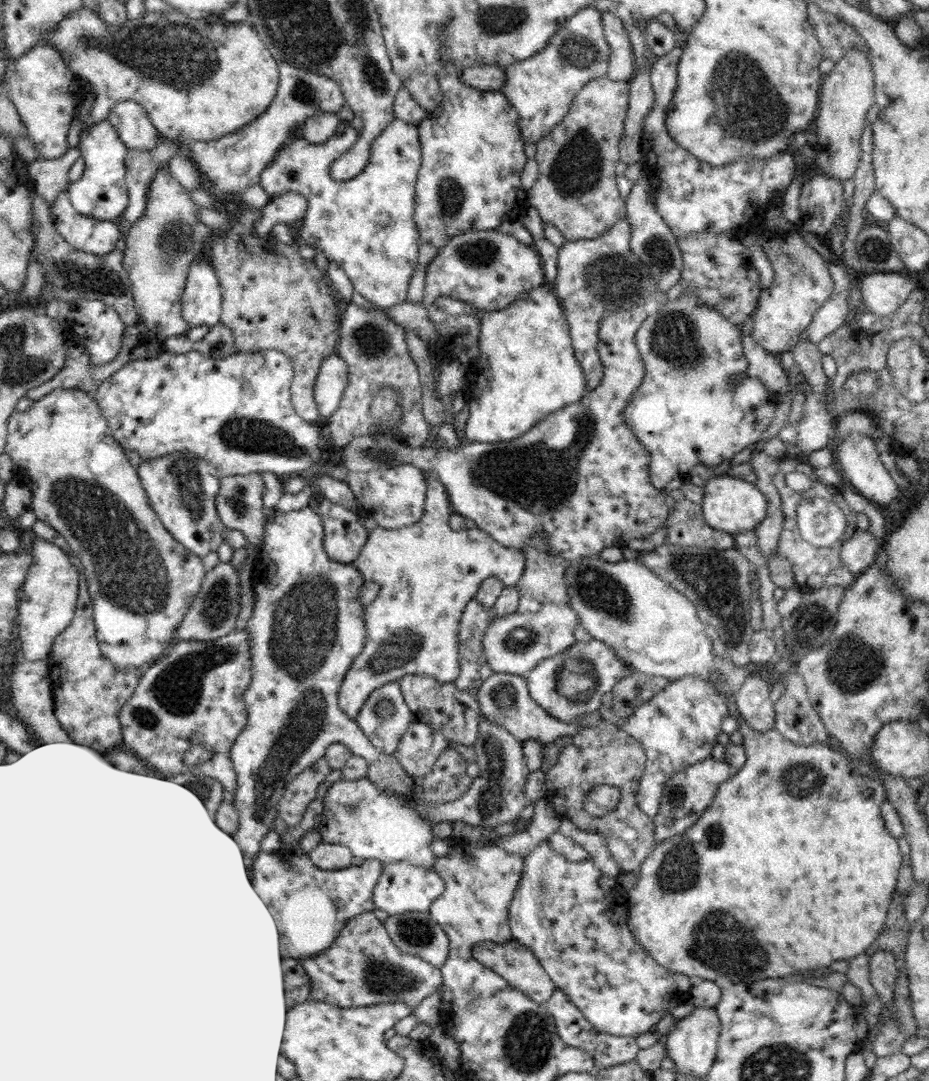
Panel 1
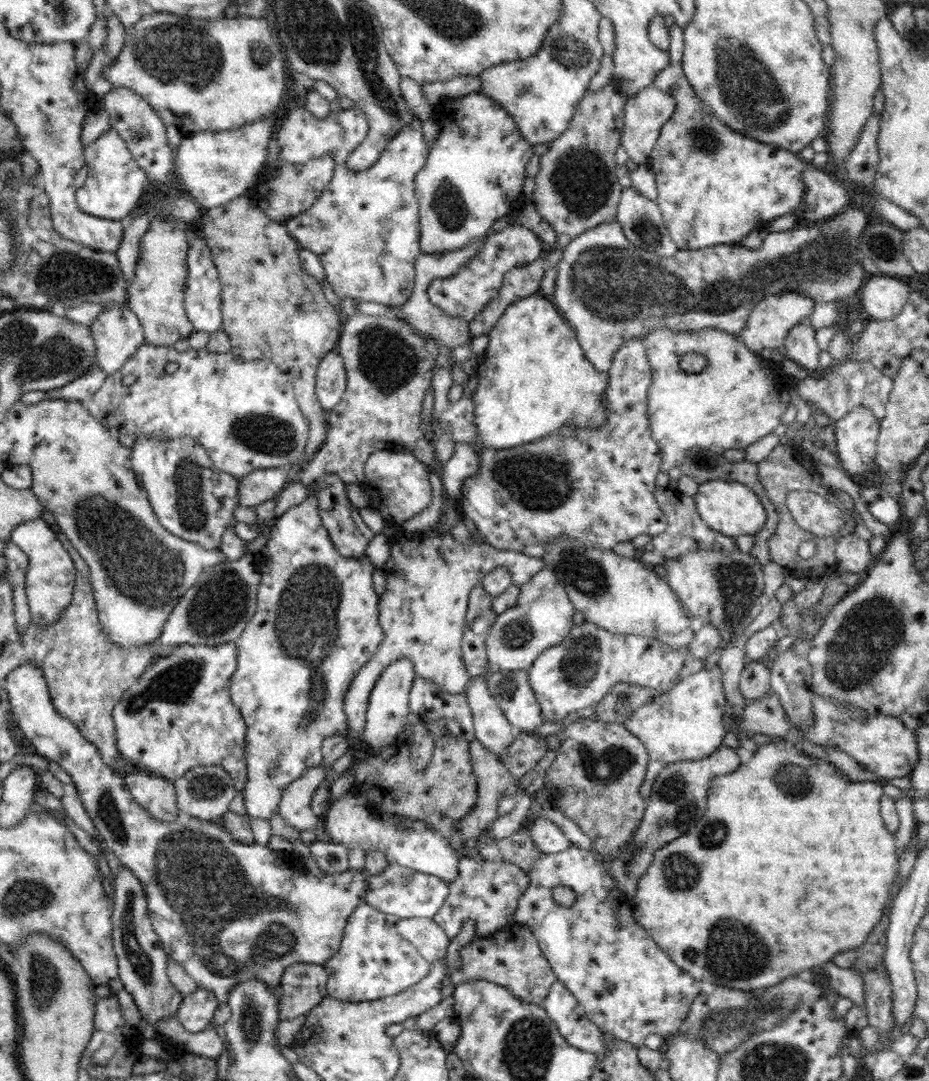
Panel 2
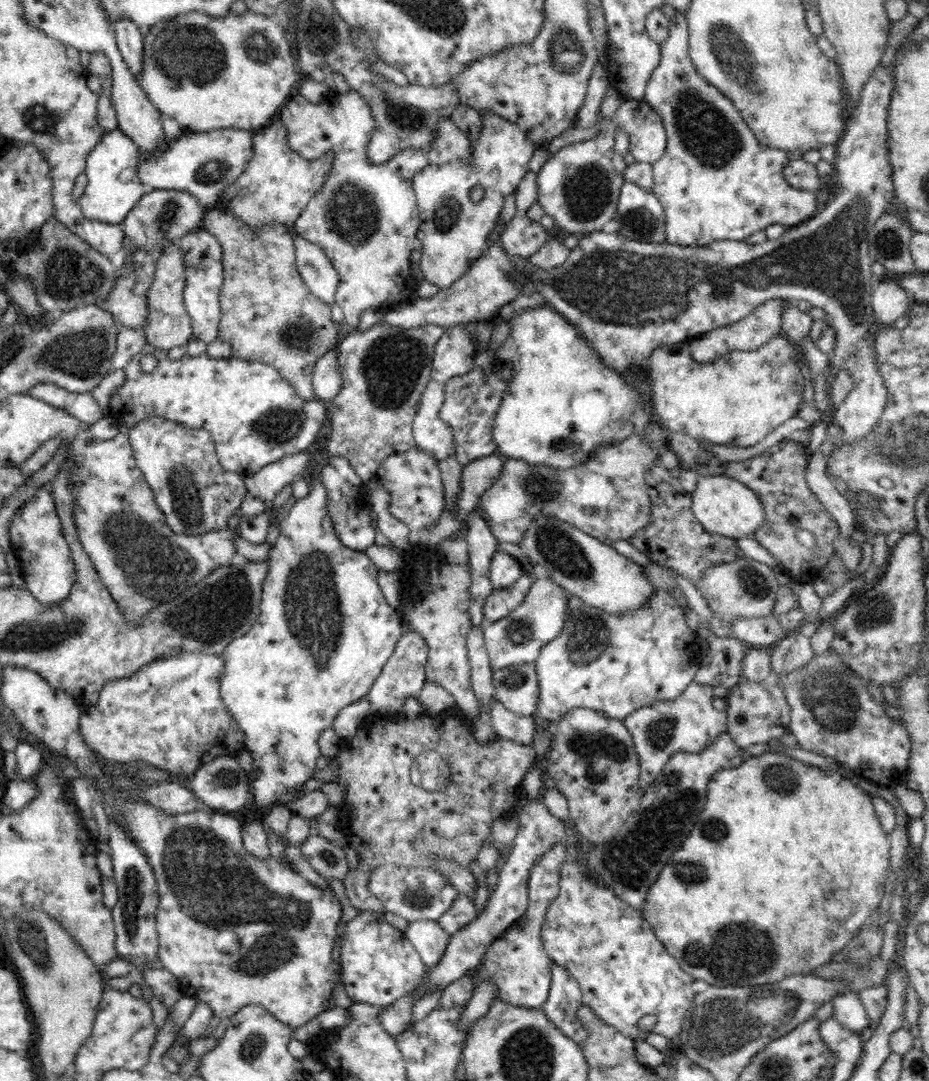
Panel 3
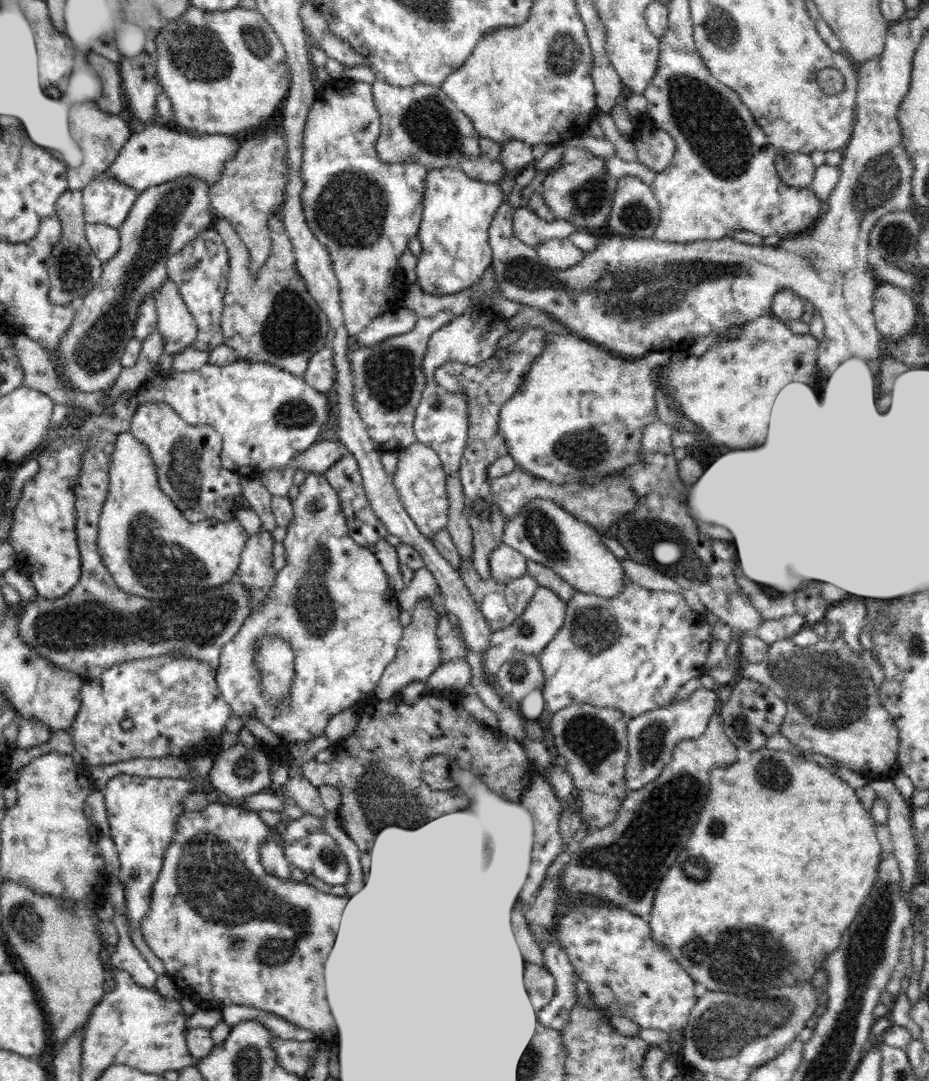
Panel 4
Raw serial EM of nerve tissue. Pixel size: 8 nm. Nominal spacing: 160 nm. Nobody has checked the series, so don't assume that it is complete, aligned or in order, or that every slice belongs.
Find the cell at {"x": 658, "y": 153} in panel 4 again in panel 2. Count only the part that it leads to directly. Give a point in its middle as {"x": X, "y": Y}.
{"x": 645, "y": 112}

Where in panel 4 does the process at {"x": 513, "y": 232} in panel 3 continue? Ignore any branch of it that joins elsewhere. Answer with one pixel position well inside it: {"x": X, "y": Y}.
{"x": 531, "y": 230}

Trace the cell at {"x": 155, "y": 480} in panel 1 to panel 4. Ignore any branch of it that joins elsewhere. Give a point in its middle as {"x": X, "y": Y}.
{"x": 188, "y": 460}

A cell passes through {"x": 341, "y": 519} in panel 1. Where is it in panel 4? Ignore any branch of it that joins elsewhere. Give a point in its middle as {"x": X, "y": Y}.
{"x": 365, "y": 527}

